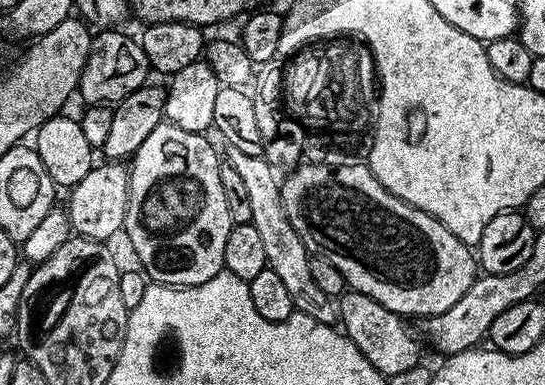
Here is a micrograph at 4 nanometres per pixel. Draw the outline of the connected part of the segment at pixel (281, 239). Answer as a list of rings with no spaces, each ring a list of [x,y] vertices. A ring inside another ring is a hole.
[[[228,149],[226,153],[226,161],[241,175],[241,181],[244,182],[245,189],[247,189],[253,213],[250,223],[257,228],[260,239],[264,243],[268,269],[277,273],[277,276],[284,281],[285,288],[288,289],[289,296],[292,297],[298,313],[311,316],[326,326],[336,325],[338,323],[338,307],[334,299],[314,283],[309,269],[310,251],[285,214],[284,204],[281,200],[281,178],[280,175],[275,175],[278,174],[276,167],[272,166],[263,156],[248,156],[245,152],[237,152],[232,149]]]

